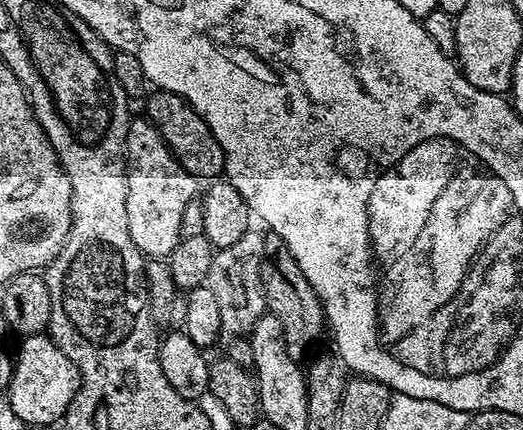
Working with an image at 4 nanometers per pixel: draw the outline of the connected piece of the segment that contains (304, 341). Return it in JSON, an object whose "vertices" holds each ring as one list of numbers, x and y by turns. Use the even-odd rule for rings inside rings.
{"vertices":[[268,233,264,237,263,262,259,266,259,275,263,293,267,296,267,310,277,316,277,320,281,320,281,328,285,332,285,348,289,356,296,360,302,359,302,354,325,334,323,301,317,296,317,292,313,292,301,268,297,268,297,260,293,260,293,252,289,252,281,236]]}

